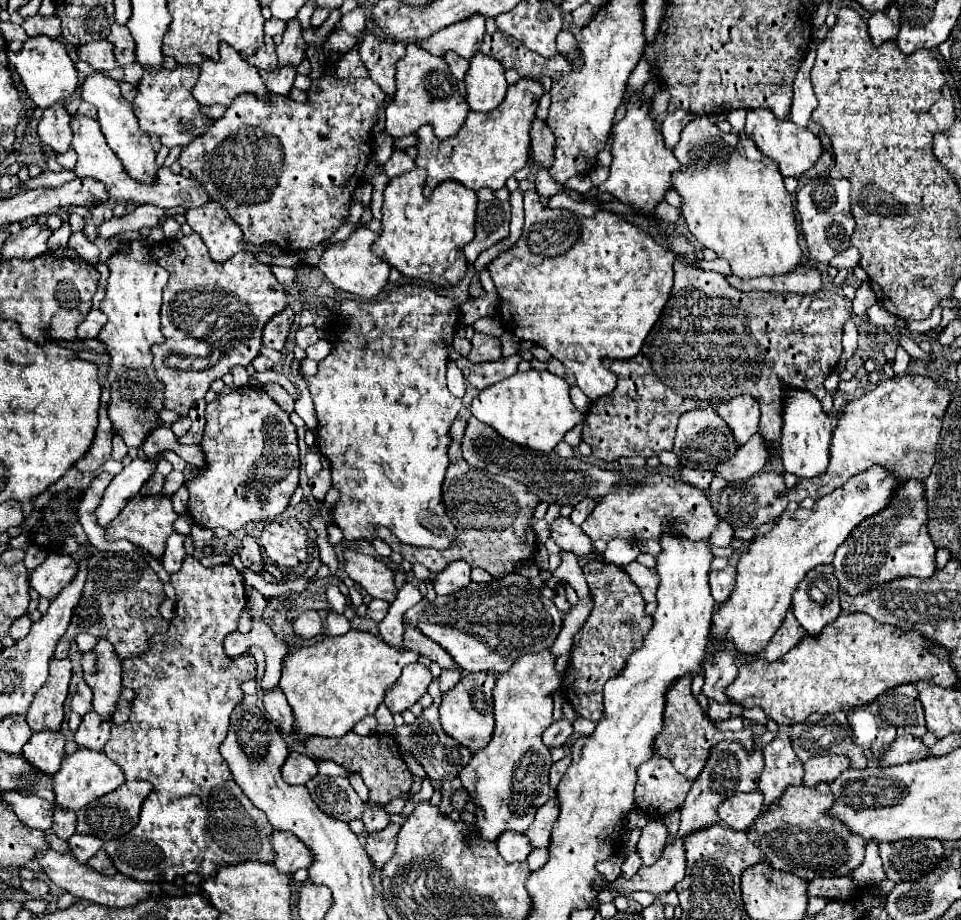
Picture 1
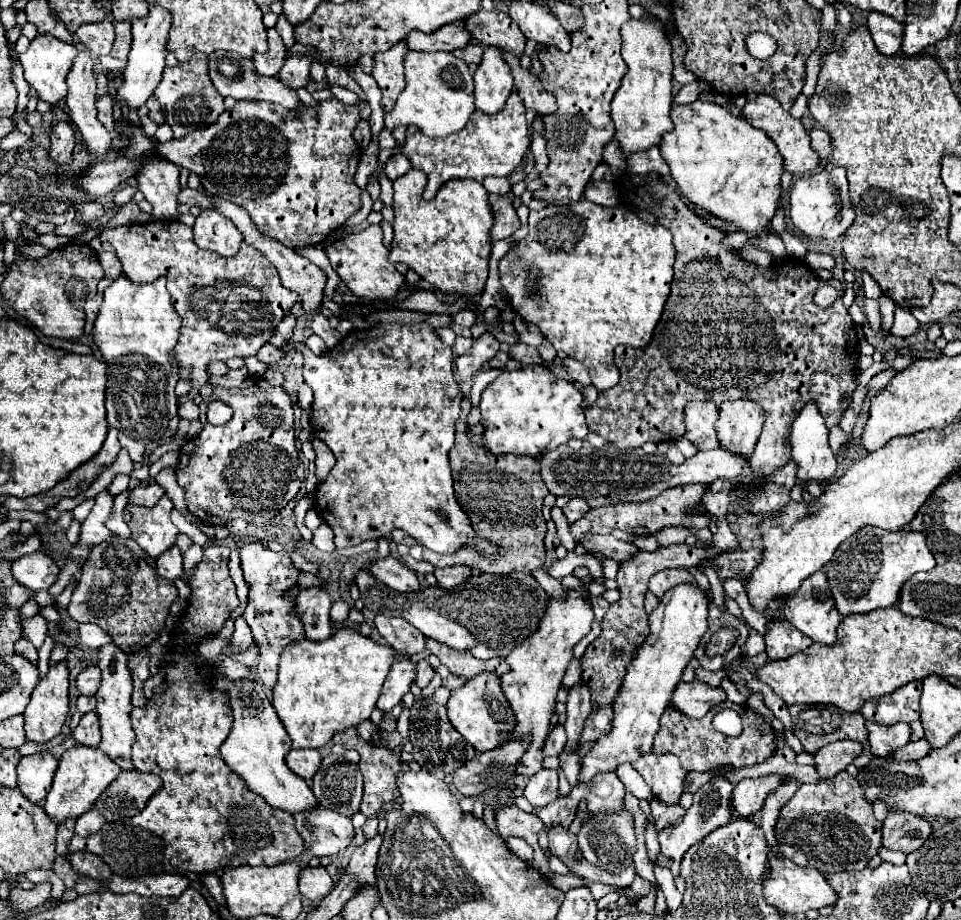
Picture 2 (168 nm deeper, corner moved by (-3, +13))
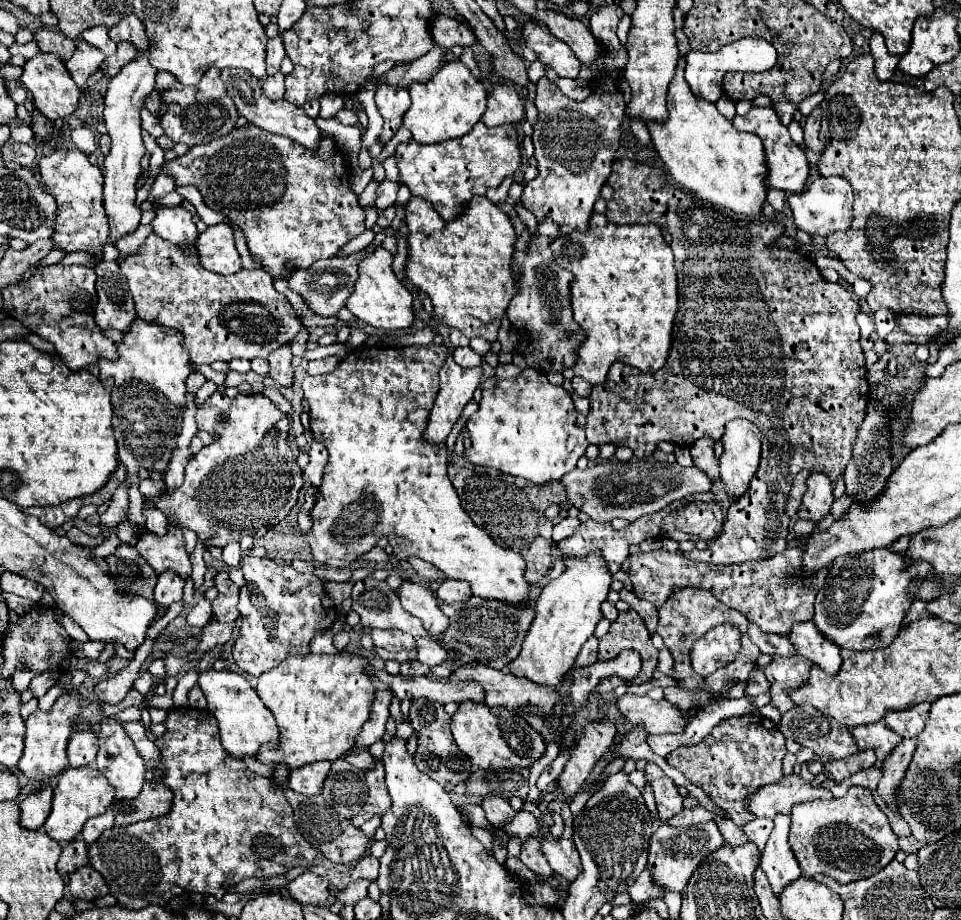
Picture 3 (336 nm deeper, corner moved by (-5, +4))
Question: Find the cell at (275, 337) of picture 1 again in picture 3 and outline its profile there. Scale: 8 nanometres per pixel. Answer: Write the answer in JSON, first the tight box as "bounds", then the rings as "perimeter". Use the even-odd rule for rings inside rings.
{"bounds":[270,345,294,387],"perimeter":[[[284,345],[280,349],[276,349],[270,357],[270,377],[282,385],[282,387],[292,387],[294,385],[294,369],[292,369],[292,353],[290,353],[290,345]]]}

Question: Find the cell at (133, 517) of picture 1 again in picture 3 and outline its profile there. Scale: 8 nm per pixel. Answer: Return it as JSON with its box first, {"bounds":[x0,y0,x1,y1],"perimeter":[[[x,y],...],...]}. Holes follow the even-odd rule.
{"bounds":[136,525,192,579],"perimeter":[[[170,525],[164,537],[158,537],[150,531],[140,533],[136,549],[146,559],[146,563],[158,571],[158,575],[164,571],[172,571],[182,579],[192,575],[192,563],[184,549],[182,529],[176,525]]]}

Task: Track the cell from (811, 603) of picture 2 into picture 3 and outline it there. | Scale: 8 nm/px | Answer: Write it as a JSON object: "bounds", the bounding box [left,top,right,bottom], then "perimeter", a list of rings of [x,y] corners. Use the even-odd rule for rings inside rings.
{"bounds":[788,621,842,677],"perimeter":[[[812,621],[796,623],[788,637],[792,639],[792,645],[796,647],[798,655],[810,659],[824,673],[832,677],[836,675],[842,665],[840,649],[834,643],[828,643],[828,639],[824,639],[822,635],[816,635],[816,627],[812,627]]]}

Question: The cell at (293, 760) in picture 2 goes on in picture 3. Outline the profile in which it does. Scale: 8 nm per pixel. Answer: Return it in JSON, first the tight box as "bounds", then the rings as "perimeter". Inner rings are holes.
{"bounds":[288,763,330,795],"perimeter":[[[310,763],[308,767],[292,769],[288,777],[288,785],[292,791],[302,795],[320,795],[328,771],[330,771],[330,763]]]}

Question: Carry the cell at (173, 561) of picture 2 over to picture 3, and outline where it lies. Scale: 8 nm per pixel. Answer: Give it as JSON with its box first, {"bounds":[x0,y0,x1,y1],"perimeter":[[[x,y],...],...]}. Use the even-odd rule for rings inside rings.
{"bounds":[154,573,184,609],"perimeter":[[[162,573],[154,587],[154,601],[164,609],[168,609],[172,603],[182,599],[182,589],[184,589],[184,581],[178,575]]]}

